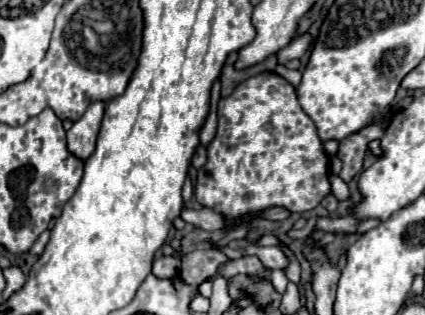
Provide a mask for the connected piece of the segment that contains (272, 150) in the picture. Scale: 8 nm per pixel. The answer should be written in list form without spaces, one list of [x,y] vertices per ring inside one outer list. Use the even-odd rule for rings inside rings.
[[[259,74],[241,82],[231,96],[219,100],[217,108],[219,126],[217,136],[207,146],[207,164],[199,170],[195,198],[229,218],[239,218],[251,210],[263,210],[269,206],[285,206],[291,212],[305,212],[321,204],[331,194],[329,182],[329,156],[317,134],[317,126],[299,106],[295,88],[279,74]]]

